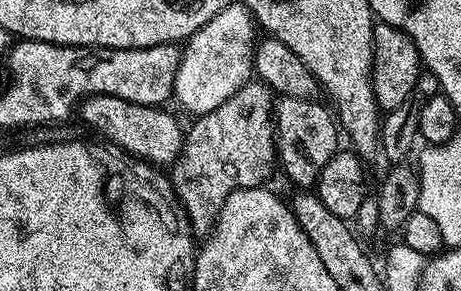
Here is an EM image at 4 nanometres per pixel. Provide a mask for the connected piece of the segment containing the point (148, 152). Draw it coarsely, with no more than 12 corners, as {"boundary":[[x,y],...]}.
{"boundary":[[87,95],[80,111],[106,139],[173,164],[184,127],[161,106]]}

